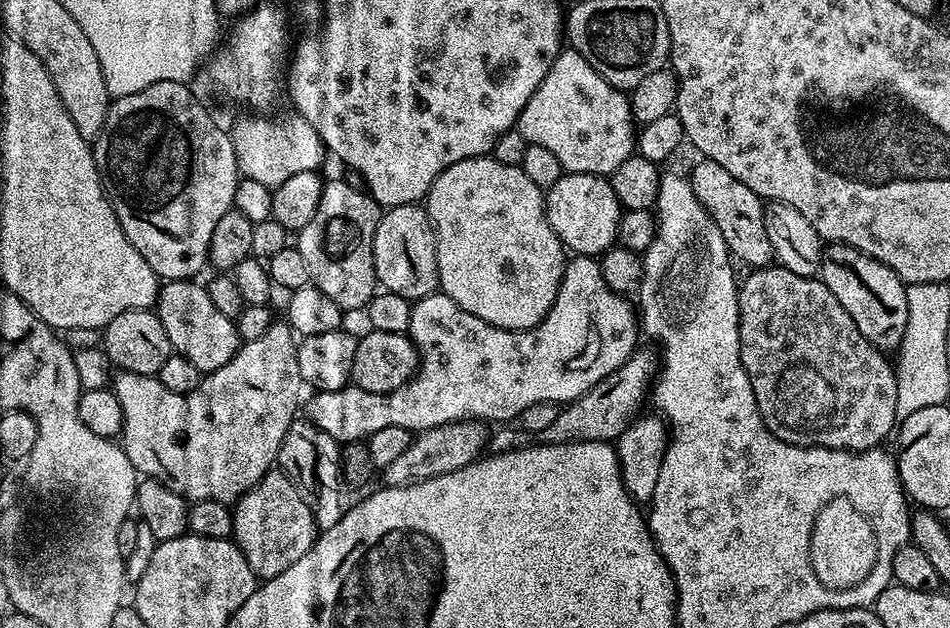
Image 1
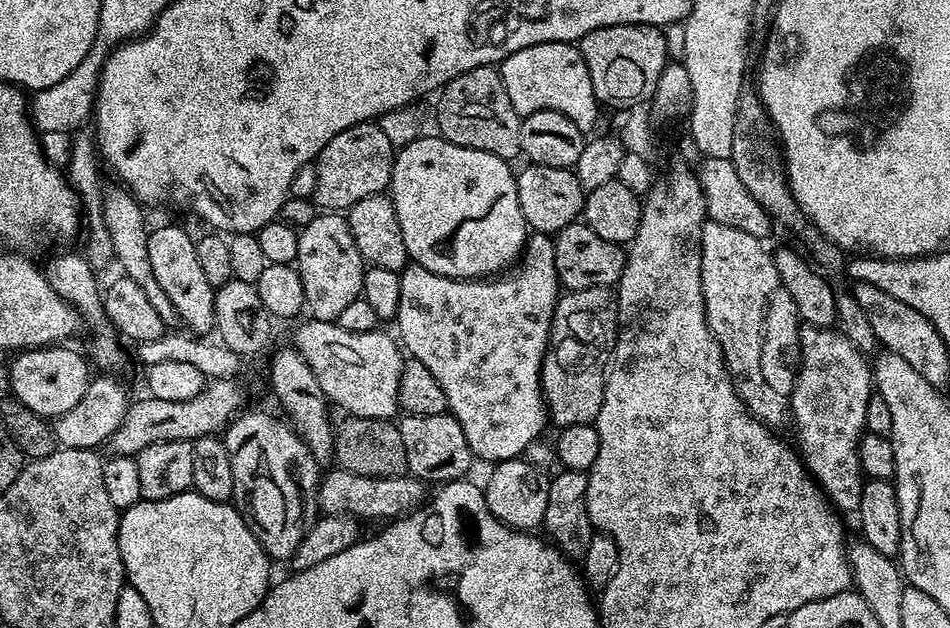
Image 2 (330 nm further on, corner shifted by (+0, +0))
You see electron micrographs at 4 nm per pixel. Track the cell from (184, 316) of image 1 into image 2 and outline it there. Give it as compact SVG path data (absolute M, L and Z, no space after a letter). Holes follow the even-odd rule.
M164 224L161 228L153 227L148 233L148 249L154 278L158 278L158 286L166 290L167 297L174 304L174 310L178 310L180 324L192 334L211 333L216 326L214 318L216 294L200 269L194 236L176 224Z

